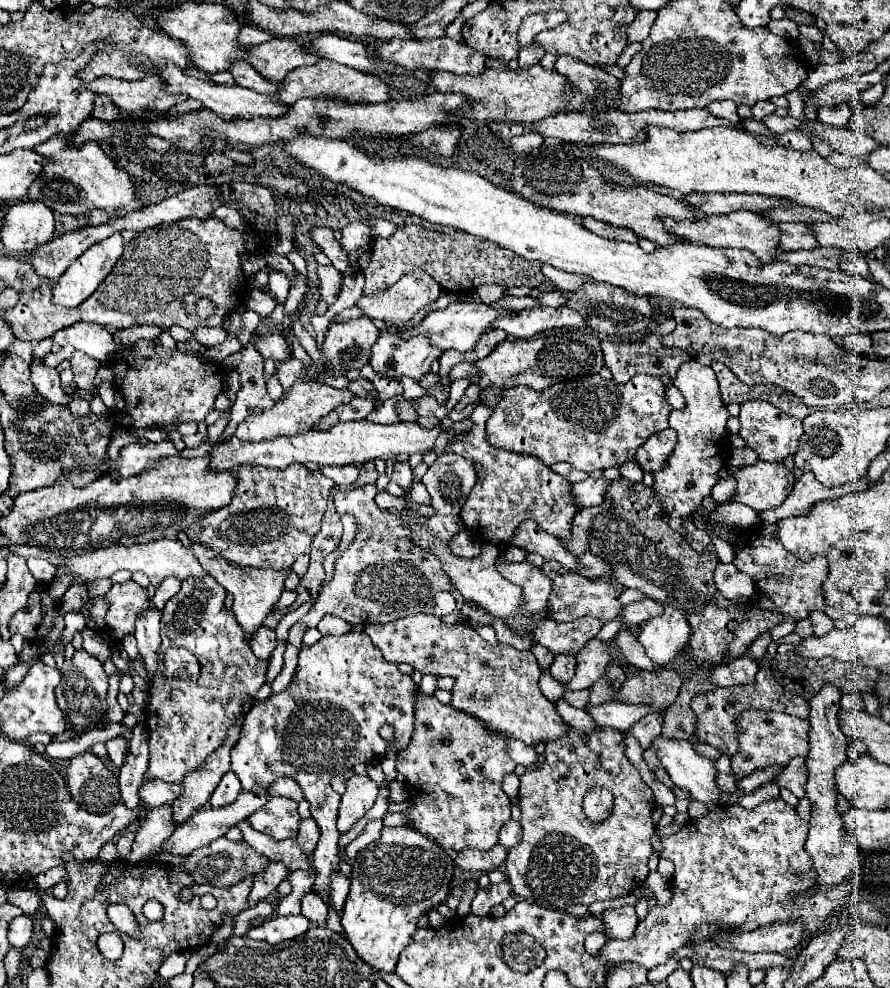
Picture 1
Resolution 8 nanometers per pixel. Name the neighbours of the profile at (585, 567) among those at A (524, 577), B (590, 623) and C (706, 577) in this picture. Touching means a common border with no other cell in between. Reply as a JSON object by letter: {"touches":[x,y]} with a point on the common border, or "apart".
{"A":"apart","B":"apart","C":{"touches":[605,559]}}

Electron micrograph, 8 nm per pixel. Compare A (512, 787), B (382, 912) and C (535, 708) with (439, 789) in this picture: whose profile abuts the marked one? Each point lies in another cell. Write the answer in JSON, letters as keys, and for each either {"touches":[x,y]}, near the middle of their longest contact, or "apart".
{"A":{"touches":[501,786]},"B":{"touches":[416,830]},"C":{"touches":[487,728]}}

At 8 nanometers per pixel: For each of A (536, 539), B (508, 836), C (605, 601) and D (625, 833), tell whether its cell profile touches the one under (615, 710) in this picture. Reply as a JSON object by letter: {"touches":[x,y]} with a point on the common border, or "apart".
{"A":"apart","B":"apart","C":"apart","D":{"touches":[611,727]}}

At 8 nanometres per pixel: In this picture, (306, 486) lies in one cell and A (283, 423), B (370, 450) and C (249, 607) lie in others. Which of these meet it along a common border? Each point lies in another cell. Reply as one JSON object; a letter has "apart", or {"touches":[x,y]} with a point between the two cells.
{"A":"apart","B":{"touches":[269,467]},"C":{"touches":[234,562]}}

